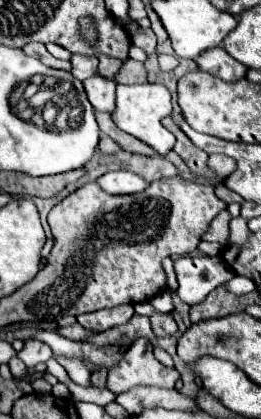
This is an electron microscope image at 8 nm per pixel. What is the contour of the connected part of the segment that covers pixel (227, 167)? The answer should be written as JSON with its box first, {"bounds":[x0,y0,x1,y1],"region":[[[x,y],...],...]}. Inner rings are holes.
{"bounds":[209,155,235,177],"region":[[[209,155],[209,167],[215,173],[227,177],[227,175],[231,175],[235,171],[235,161],[229,159],[227,155]]]}

